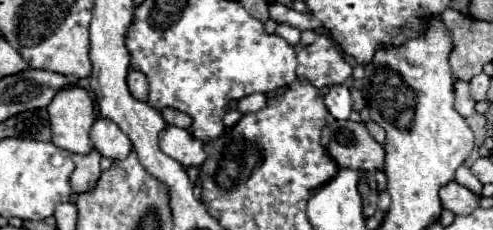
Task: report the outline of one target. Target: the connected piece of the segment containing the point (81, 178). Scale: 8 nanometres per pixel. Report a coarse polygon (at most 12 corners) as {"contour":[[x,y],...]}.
{"contour":[[72,154],[70,186],[88,192],[100,178],[100,154]]}

